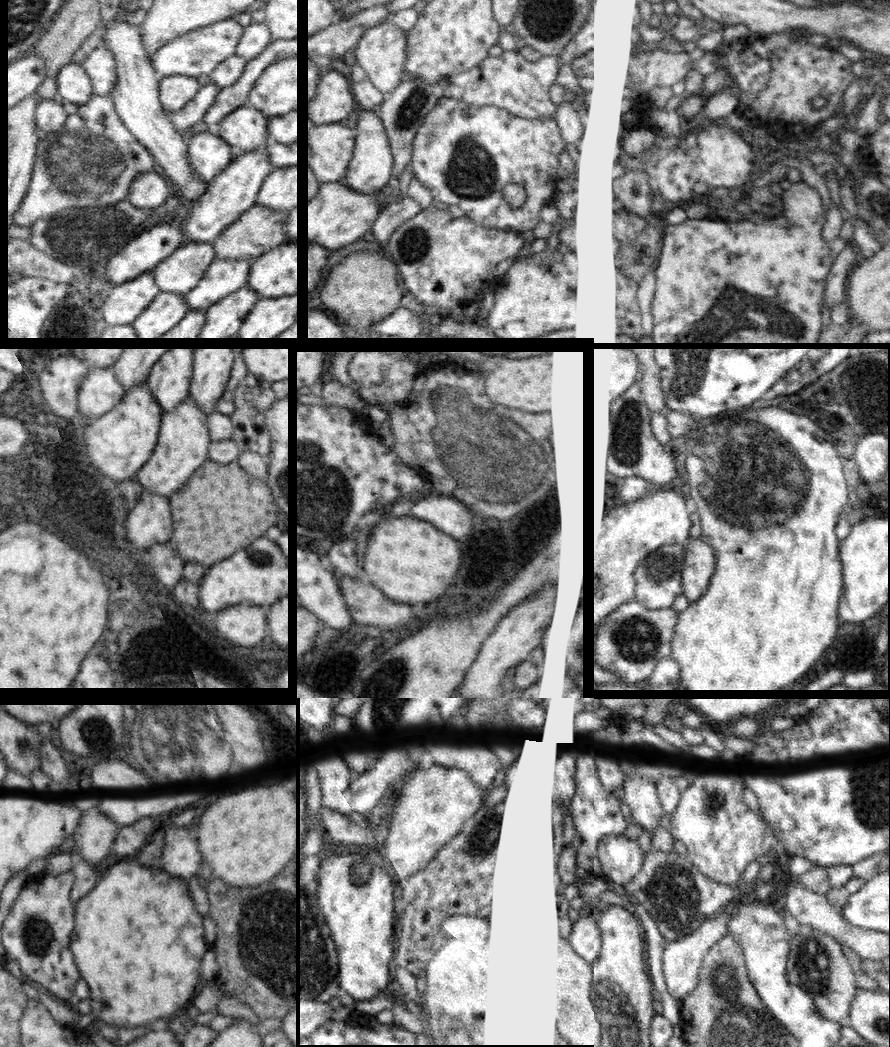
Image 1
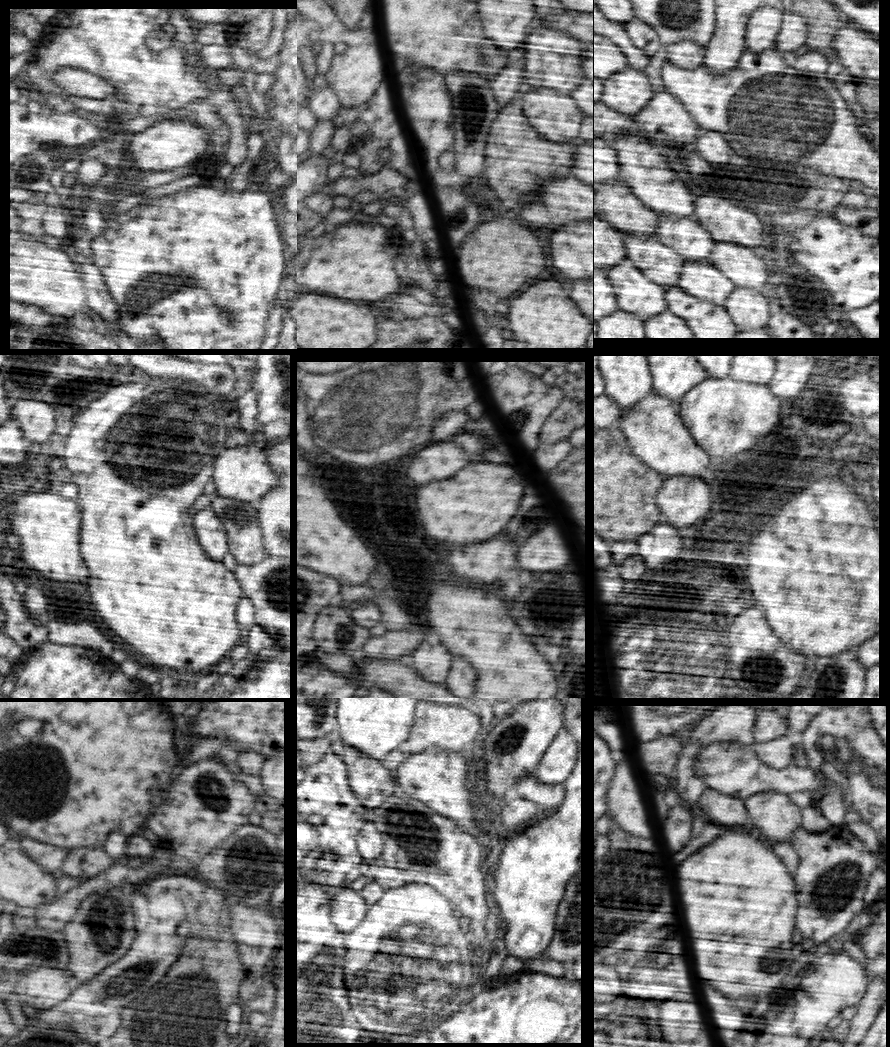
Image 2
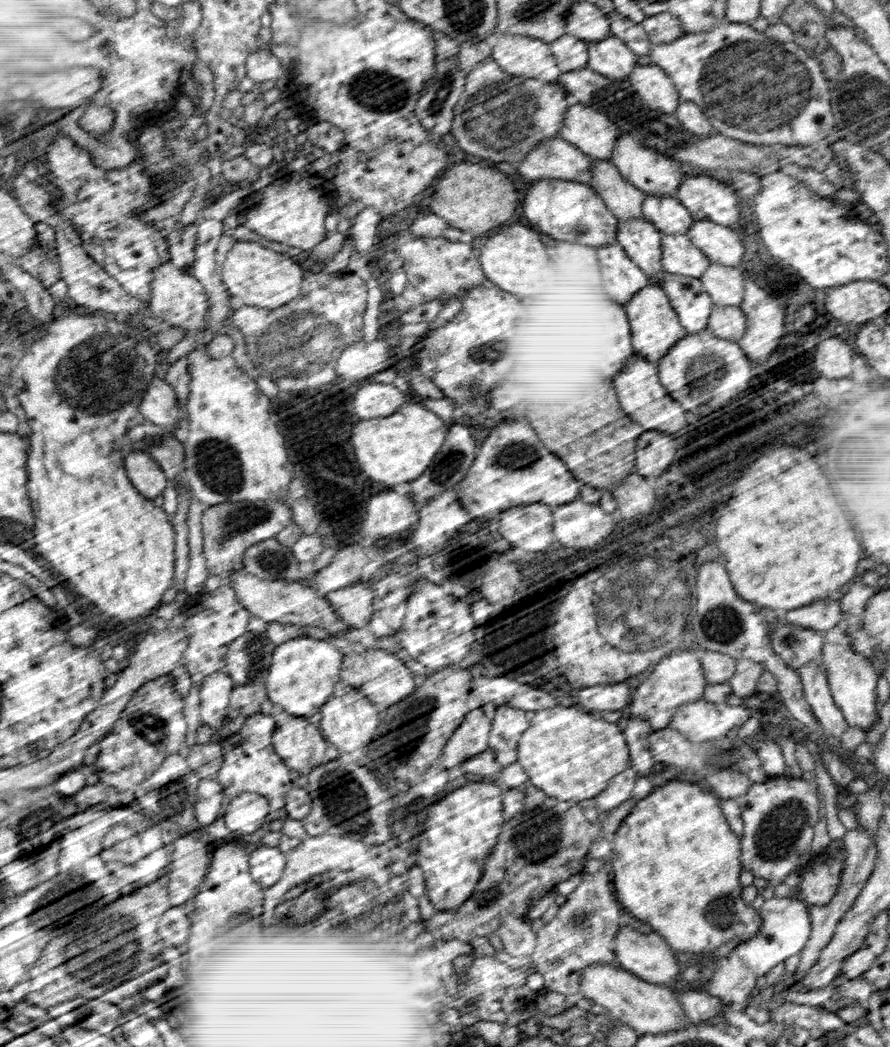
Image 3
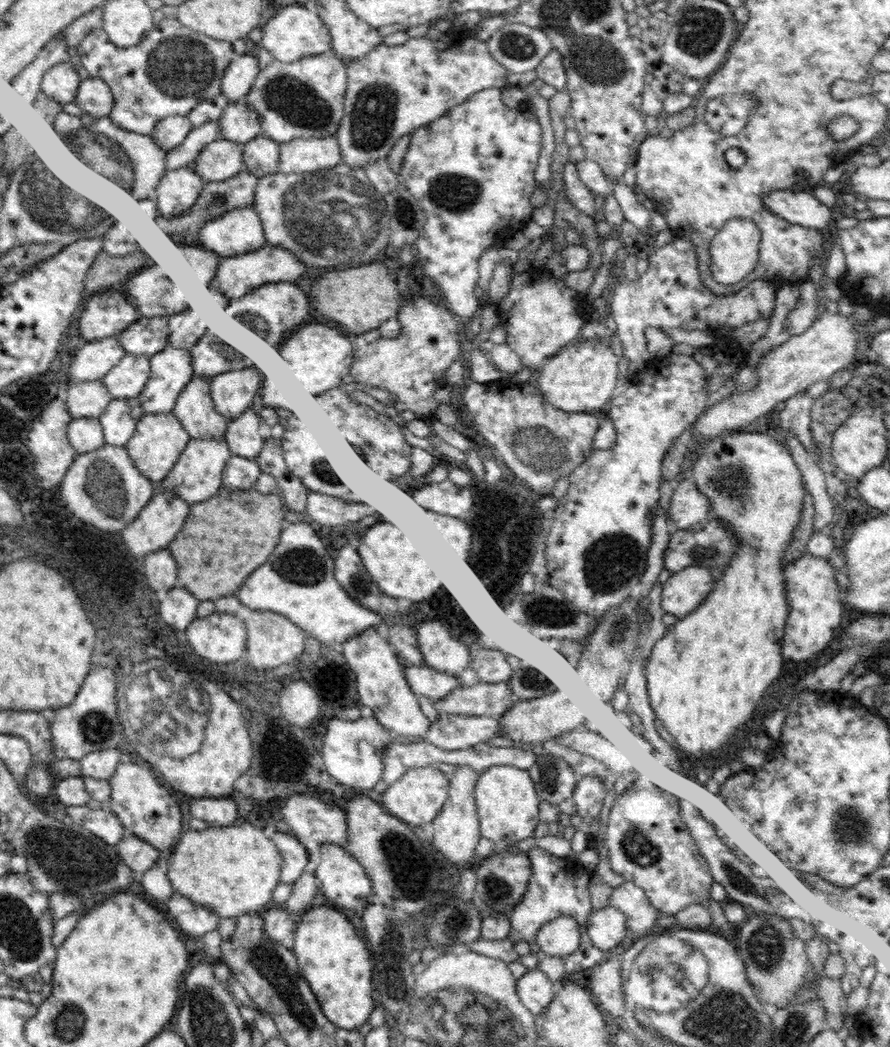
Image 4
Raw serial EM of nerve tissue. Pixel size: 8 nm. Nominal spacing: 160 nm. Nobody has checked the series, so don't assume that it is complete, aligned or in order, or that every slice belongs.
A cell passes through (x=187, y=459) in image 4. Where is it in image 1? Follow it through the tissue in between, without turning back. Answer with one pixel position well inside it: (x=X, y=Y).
(x=213, y=362)

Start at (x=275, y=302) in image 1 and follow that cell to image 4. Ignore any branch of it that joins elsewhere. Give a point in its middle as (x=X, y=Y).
(x=232, y=394)

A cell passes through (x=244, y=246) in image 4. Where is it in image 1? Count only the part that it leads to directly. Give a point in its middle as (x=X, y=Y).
(x=285, y=188)

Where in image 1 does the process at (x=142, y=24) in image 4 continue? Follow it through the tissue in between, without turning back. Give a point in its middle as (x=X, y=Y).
(x=137, y=101)

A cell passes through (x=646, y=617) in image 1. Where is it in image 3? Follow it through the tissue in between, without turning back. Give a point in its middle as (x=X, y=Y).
(x=228, y=529)

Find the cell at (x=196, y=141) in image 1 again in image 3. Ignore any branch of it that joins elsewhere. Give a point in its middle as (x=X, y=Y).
(x=657, y=91)

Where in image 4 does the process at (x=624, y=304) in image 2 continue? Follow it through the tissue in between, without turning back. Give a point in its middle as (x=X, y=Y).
(x=195, y=410)

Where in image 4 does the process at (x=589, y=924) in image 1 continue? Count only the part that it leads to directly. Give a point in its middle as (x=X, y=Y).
(x=536, y=990)

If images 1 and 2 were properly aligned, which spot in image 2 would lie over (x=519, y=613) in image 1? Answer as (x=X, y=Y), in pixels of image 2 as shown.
(x=358, y=558)

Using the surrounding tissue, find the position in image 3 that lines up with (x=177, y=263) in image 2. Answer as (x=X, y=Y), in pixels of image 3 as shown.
(x=104, y=192)

